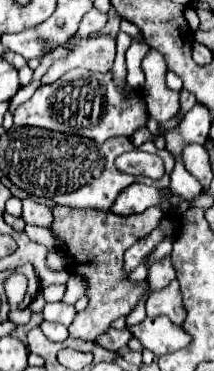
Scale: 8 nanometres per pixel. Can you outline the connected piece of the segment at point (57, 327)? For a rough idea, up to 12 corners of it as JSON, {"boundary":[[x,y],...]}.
{"boundary":[[43,321],[44,335],[51,341],[63,341],[68,328],[60,323]]}

